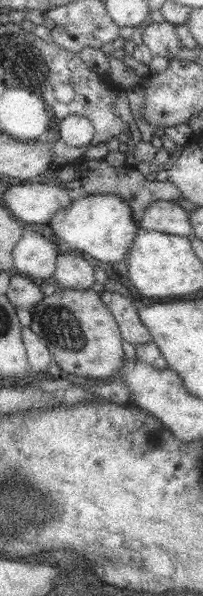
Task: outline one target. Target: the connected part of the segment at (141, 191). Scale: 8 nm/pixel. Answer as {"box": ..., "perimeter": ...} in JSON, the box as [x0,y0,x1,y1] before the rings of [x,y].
{"box":[74,159,181,224],"perimeter":[[[85,159],[80,160],[76,165],[74,180],[80,180],[81,186],[84,186],[84,193],[87,195],[112,194],[122,198],[126,204],[130,205],[133,220],[139,224],[144,209],[155,201],[169,201],[176,203],[181,198],[180,191],[172,183],[166,181],[148,181],[144,176],[134,168],[131,163],[120,166],[110,166],[110,163],[103,159]]]}

